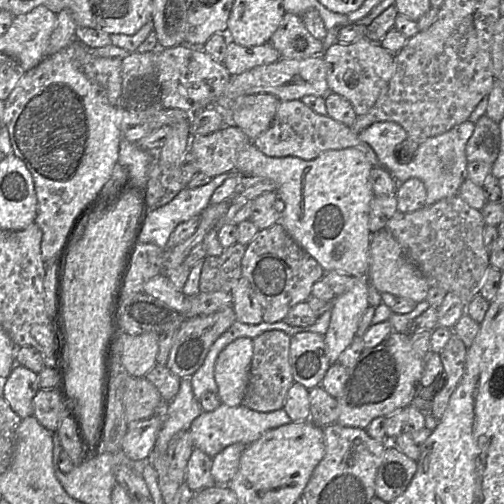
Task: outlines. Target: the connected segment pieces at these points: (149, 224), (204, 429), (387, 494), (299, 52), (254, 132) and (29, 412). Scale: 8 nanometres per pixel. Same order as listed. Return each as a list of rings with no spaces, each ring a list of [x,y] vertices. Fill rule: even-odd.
[[[226,172],[212,177],[207,184],[195,187],[184,187],[167,204],[148,211],[140,228],[139,243],[153,243],[166,248],[170,234],[175,227],[192,217],[199,217],[210,205],[210,198],[215,191],[233,172]]]
[[[221,403],[214,411],[203,411],[200,416],[194,419],[190,425],[189,433],[194,448],[200,449],[213,458],[226,447],[239,443],[250,445],[258,440],[266,431],[291,422],[284,409],[272,412],[258,412],[242,405],[231,407]]]
[[[388,444],[375,479],[376,497],[387,503],[400,496],[417,471],[417,463]]]
[[[286,13],[269,42],[280,54],[281,59],[306,59],[323,55],[324,46],[321,40],[314,38],[306,29],[302,16]]]
[[[271,94],[246,95],[233,104],[230,120],[225,119],[225,125],[236,126],[252,142],[270,127],[279,103]]]
[[[16,363],[3,384],[1,396],[23,419],[33,416],[32,401],[39,390],[37,374]]]

